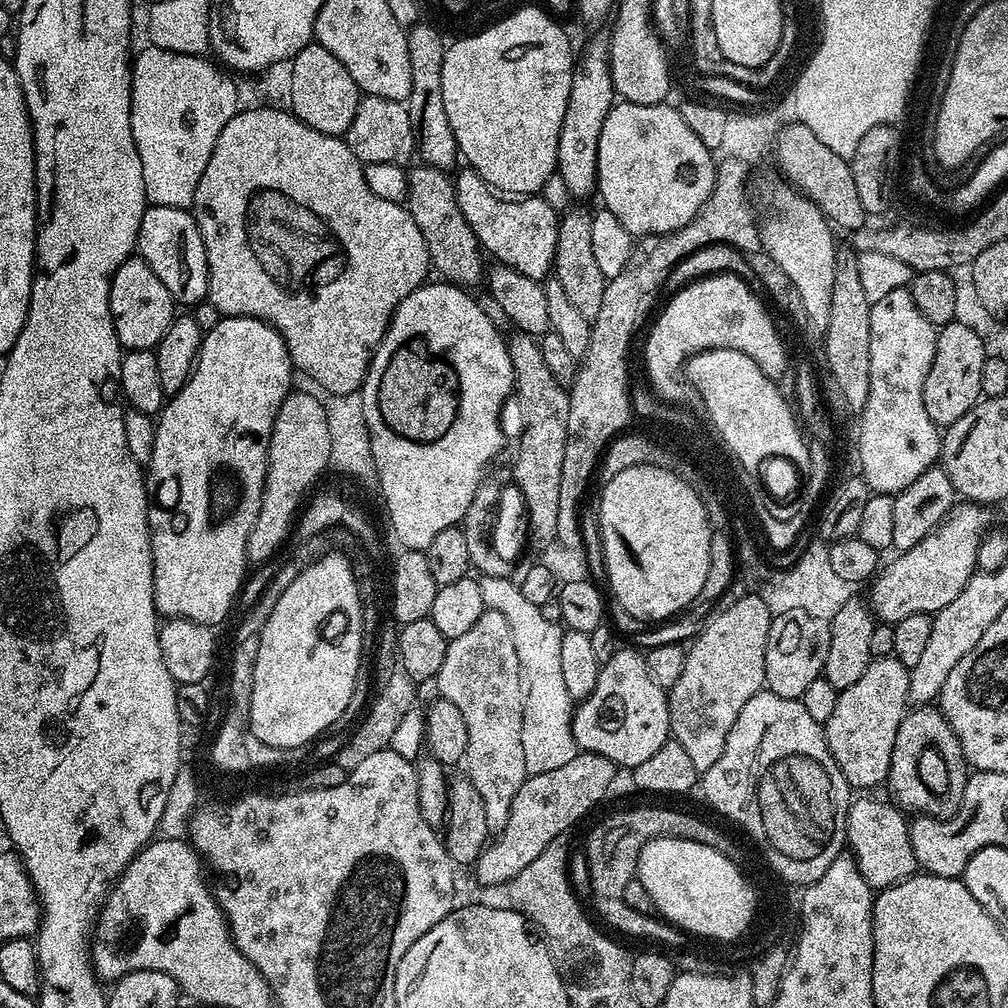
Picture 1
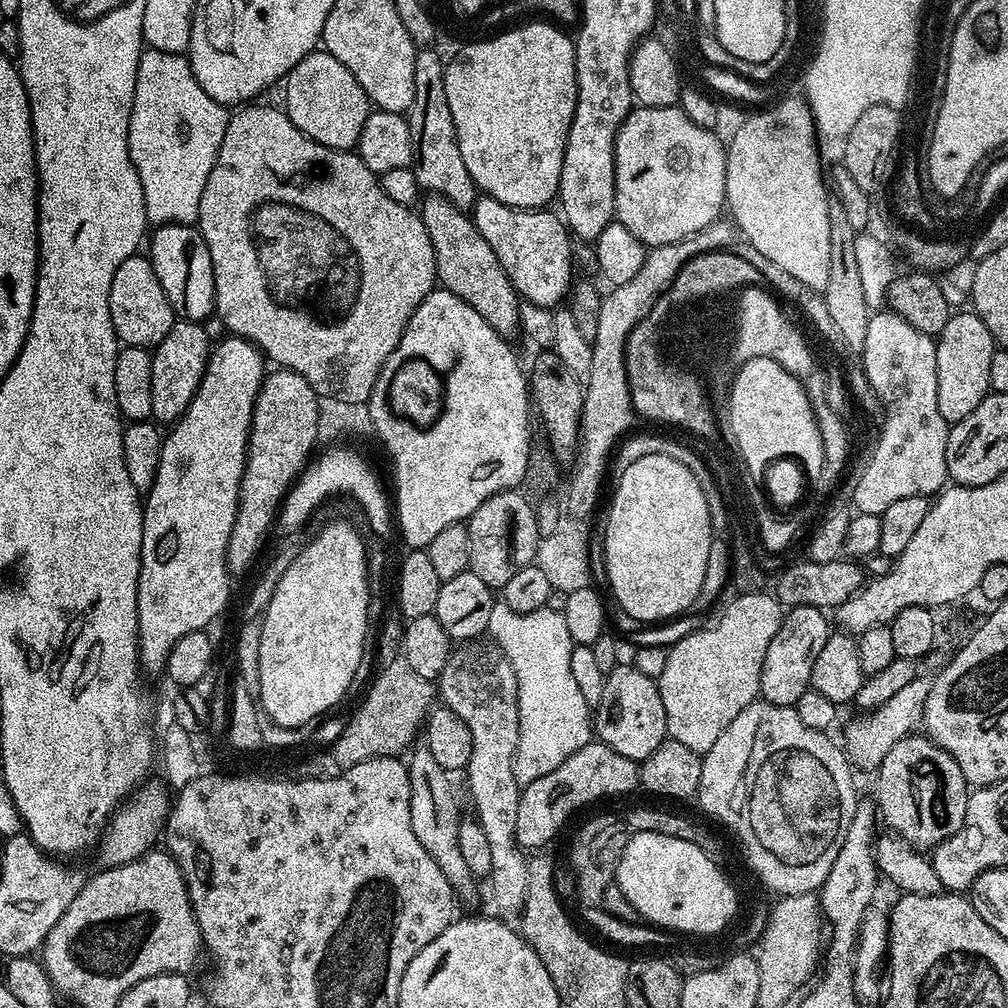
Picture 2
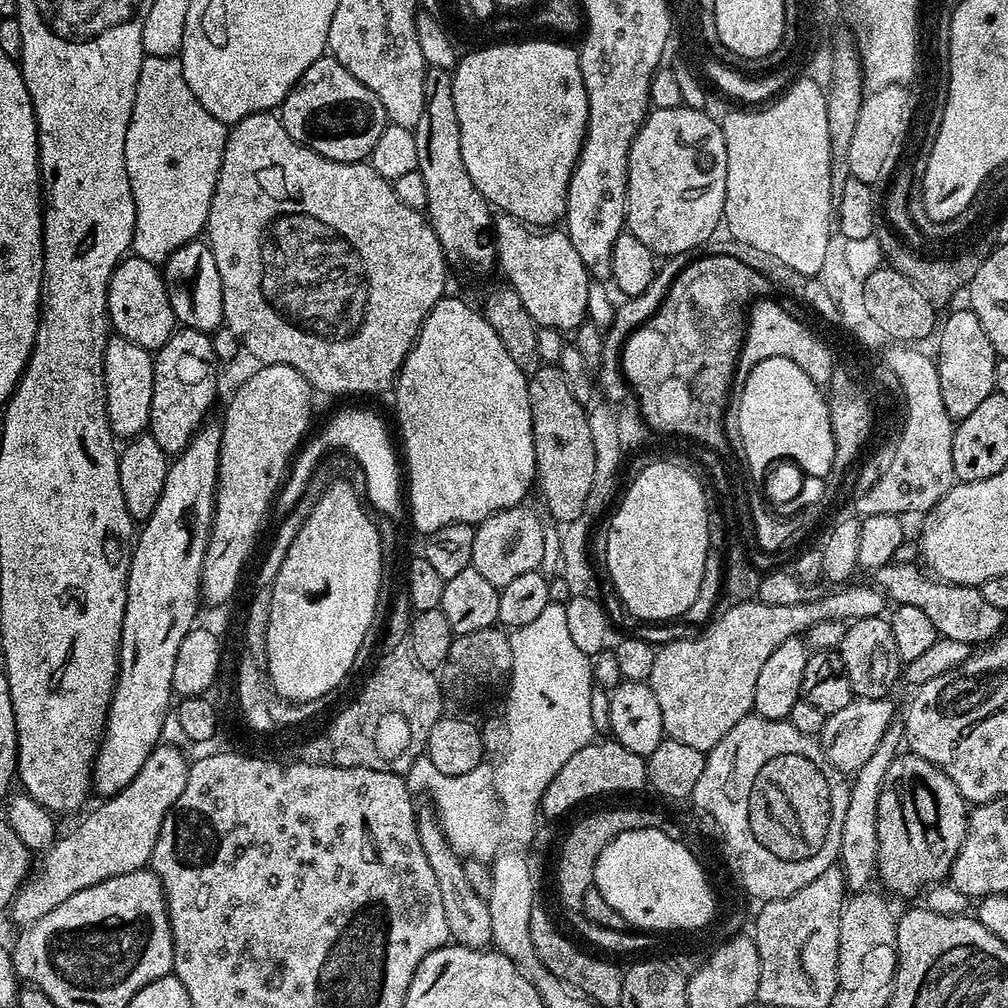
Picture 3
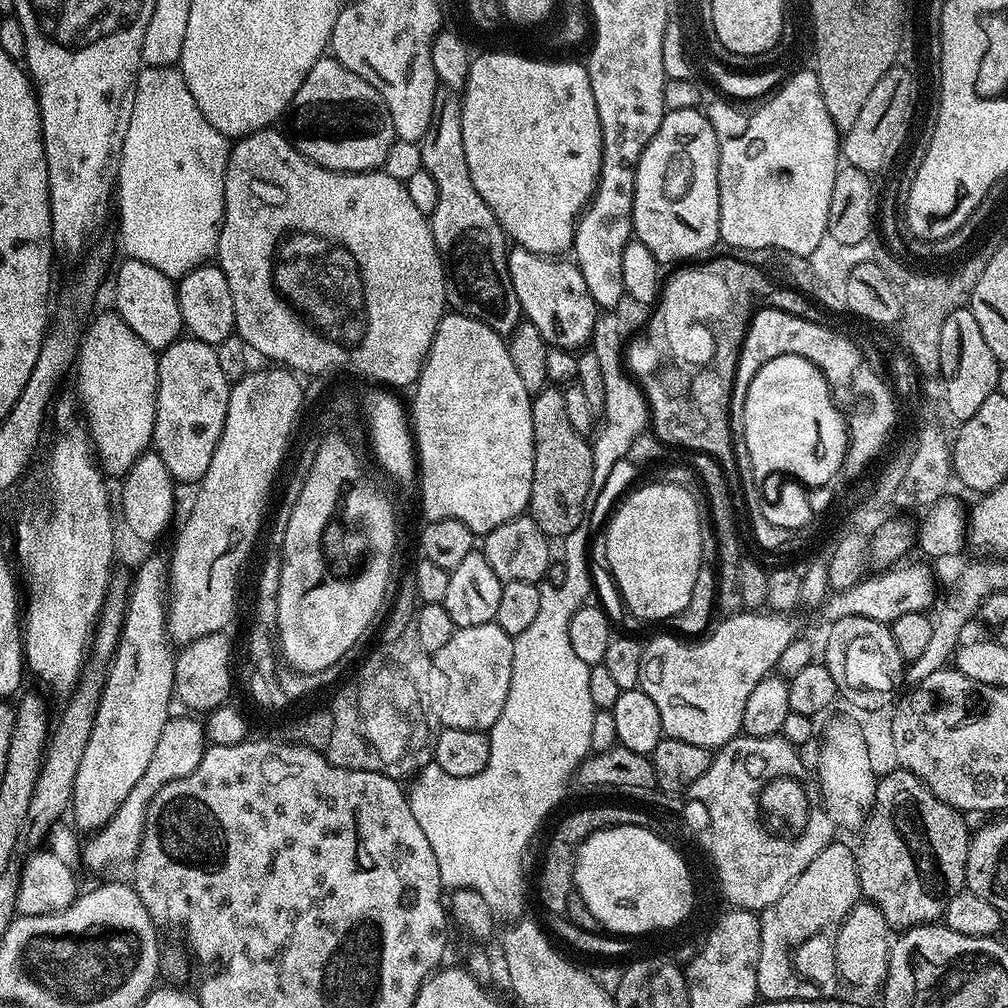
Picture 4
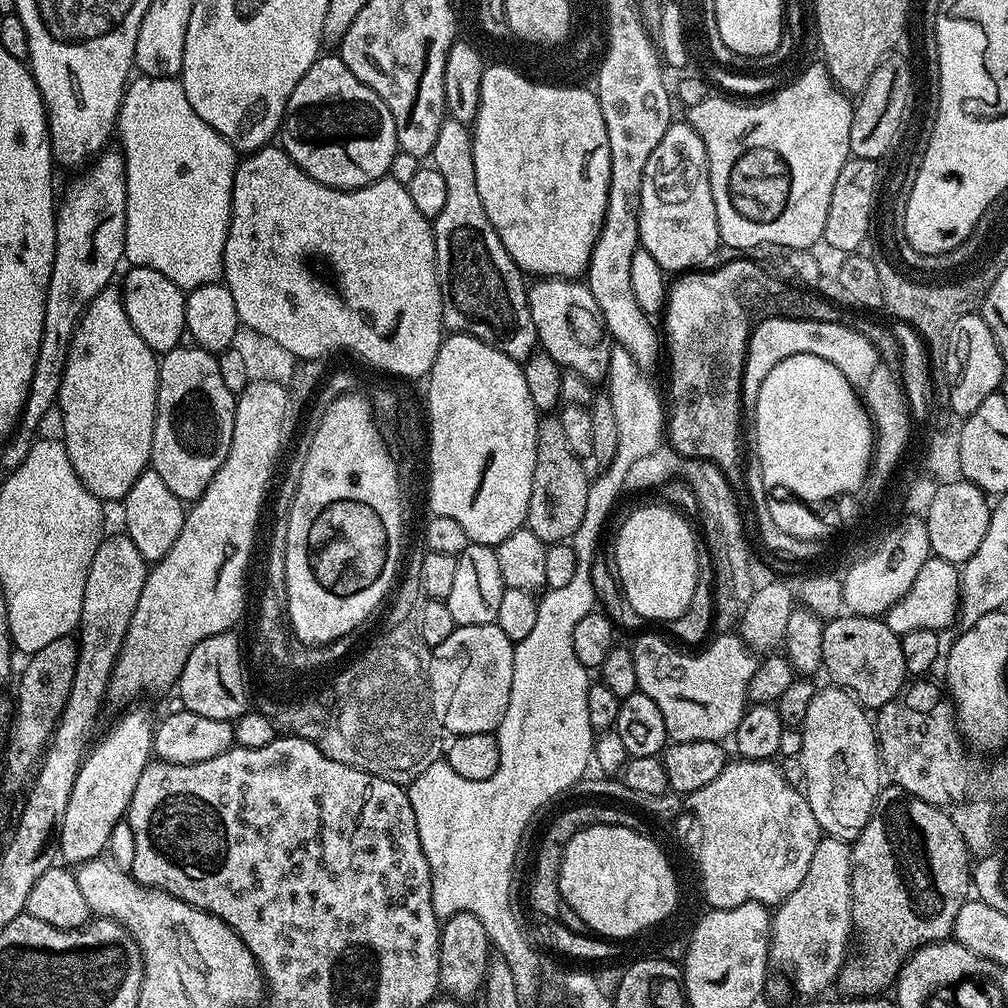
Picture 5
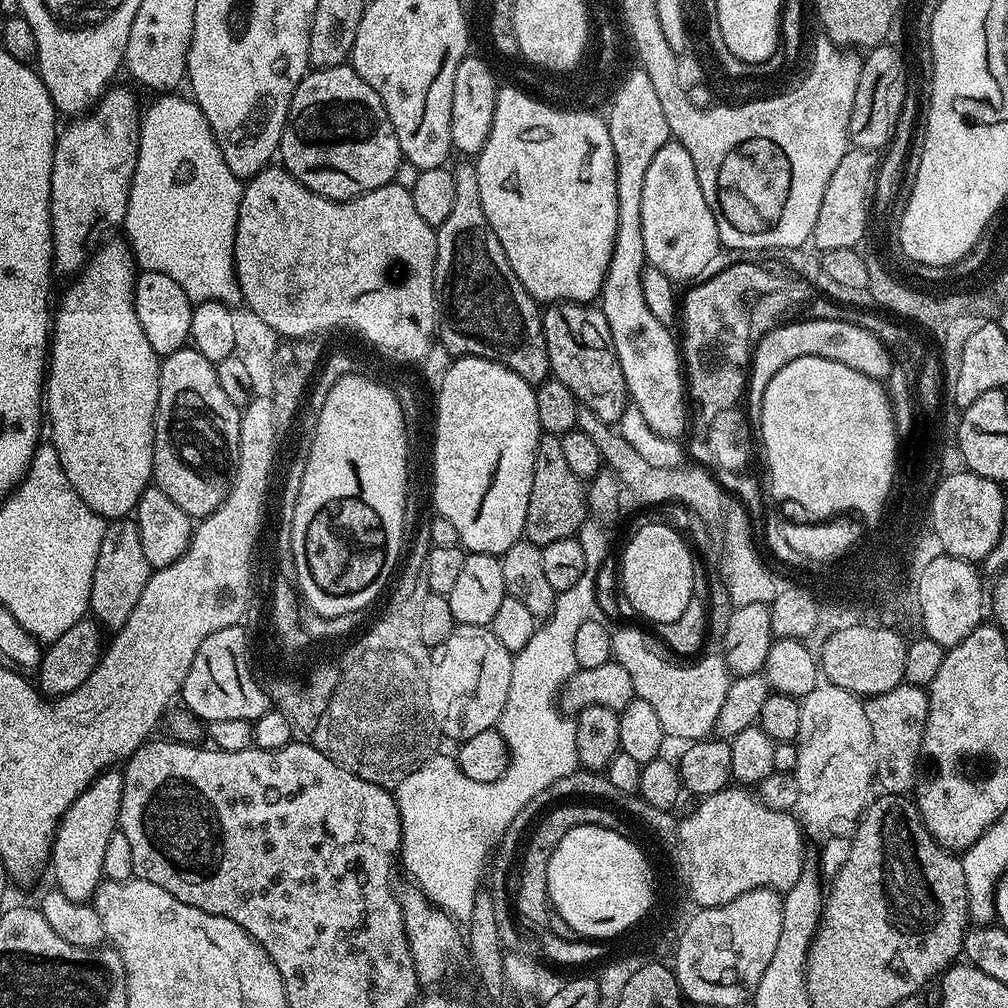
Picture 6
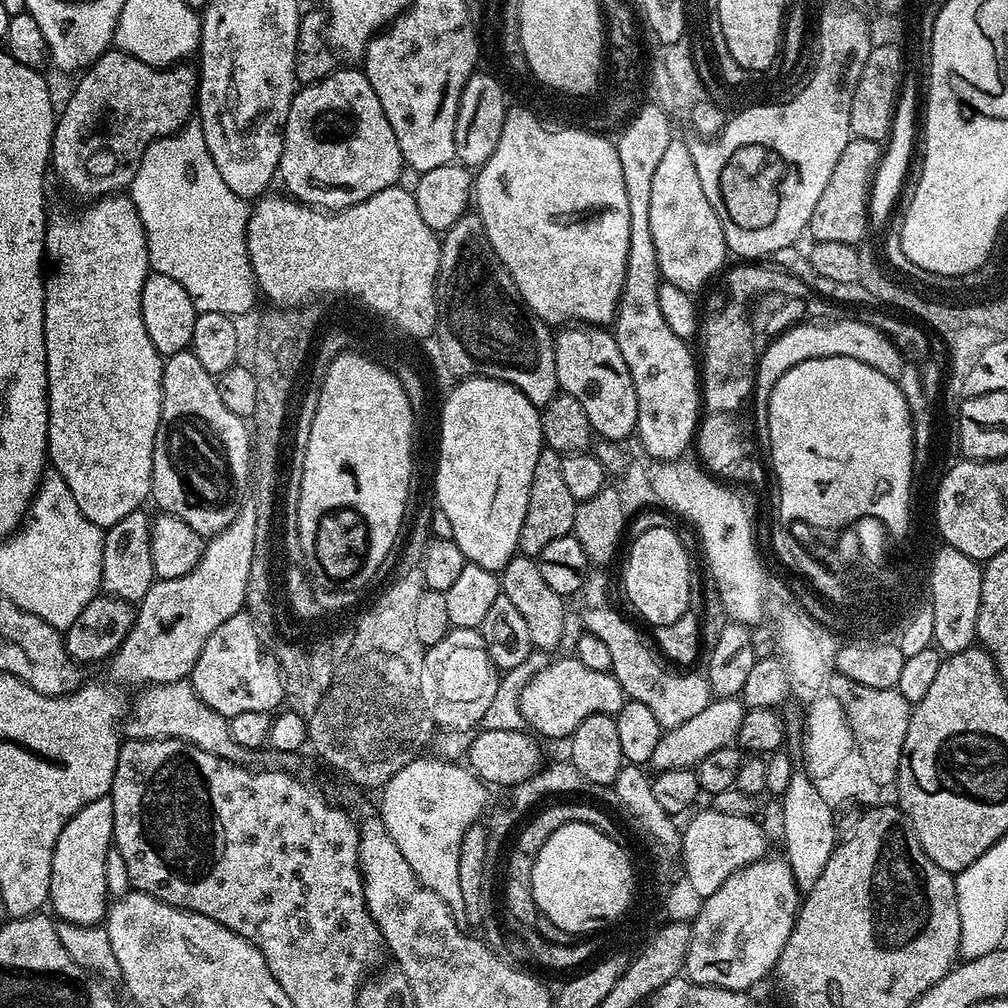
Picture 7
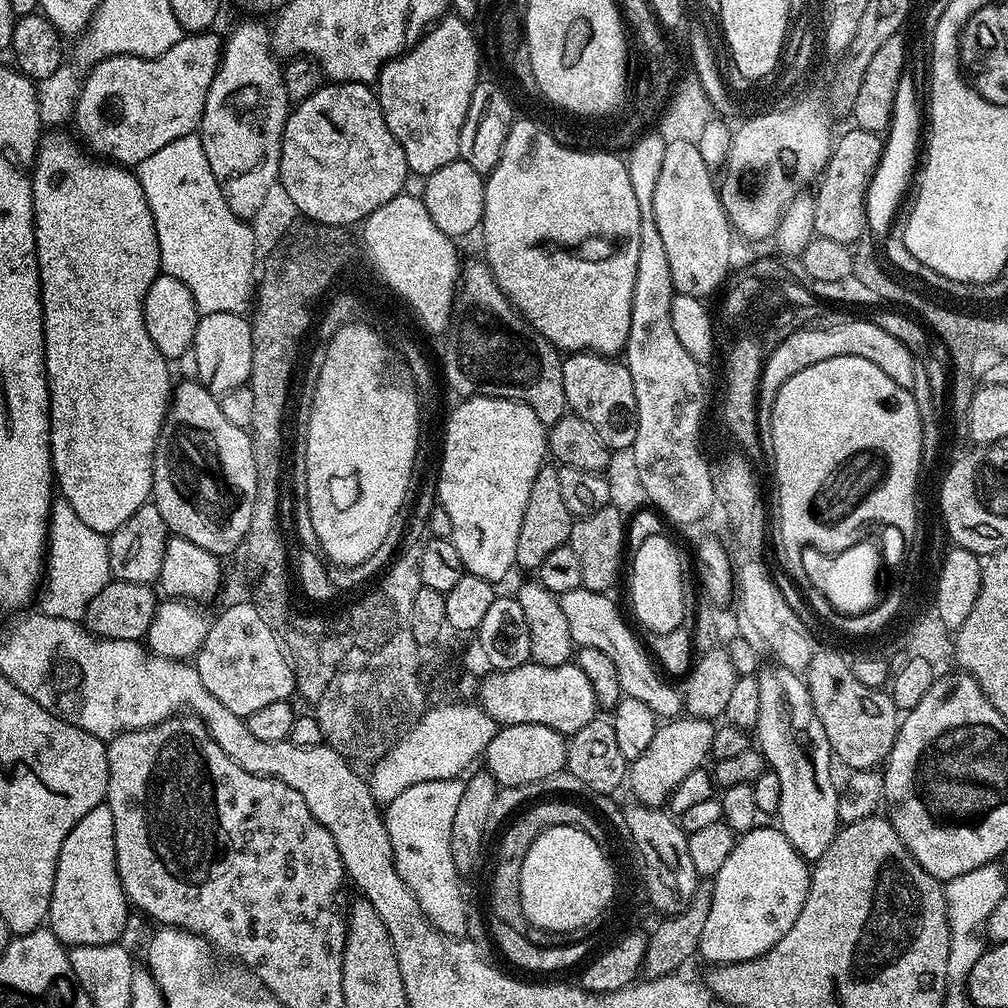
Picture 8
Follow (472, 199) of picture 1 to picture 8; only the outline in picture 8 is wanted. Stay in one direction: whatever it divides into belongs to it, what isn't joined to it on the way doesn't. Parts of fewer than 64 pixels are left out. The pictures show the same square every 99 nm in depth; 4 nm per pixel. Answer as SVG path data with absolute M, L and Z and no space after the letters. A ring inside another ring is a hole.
M574 352L565 355L563 361L562 390L566 390L569 409L578 414L578 418L586 418L586 422L594 426L594 434L598 434L610 450L631 449L638 434L638 410L628 365L594 352Z

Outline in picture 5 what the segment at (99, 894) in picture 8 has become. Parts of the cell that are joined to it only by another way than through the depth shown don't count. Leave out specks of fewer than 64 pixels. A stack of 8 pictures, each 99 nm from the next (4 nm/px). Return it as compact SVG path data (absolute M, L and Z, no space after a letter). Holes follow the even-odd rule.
M132 706L124 712L112 724L112 729L89 747L82 766L78 770L78 778L74 778L74 790L70 790L70 803L66 805L66 818L62 818L60 835L58 837L58 852L69 860L69 865L84 864L87 860L95 860L100 852L112 840L116 827L128 815L128 807L134 798L134 790L138 787L138 778L142 778L142 770L153 759L152 733L154 731L154 719L144 708Z

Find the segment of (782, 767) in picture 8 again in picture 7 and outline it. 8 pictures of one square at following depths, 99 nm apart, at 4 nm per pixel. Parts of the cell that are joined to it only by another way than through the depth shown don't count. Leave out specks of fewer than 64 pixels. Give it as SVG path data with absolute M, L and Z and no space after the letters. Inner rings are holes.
M793 771L790 786L782 795L784 802L784 817L780 824L784 827L783 859L788 861L794 874L794 882L801 893L807 894L818 882L822 870L826 870L826 862L830 862L830 854L836 849L837 817L832 817L833 809L823 800L814 782L803 771Z

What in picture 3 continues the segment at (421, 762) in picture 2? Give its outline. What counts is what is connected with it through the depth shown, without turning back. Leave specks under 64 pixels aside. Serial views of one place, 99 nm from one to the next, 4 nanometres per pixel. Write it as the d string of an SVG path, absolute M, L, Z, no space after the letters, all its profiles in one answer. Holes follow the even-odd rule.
M428 806L417 809L419 842L426 853L427 862L437 879L441 891L442 910L445 911L449 937L467 948L485 948L491 945L493 927L490 921L490 910L487 899L475 893L466 879L463 859L449 846L444 831L440 828L435 811Z

